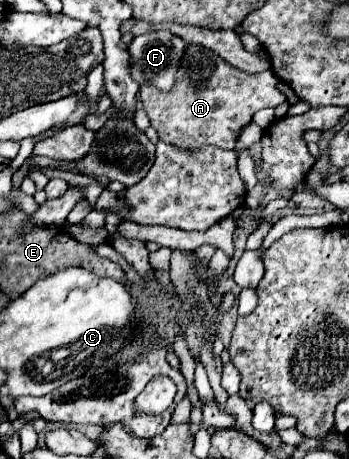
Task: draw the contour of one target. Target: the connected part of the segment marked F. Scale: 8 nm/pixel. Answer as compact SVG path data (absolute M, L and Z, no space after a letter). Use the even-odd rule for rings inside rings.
M153 29L147 31L143 35L137 35L131 39L131 43L127 45L127 51L131 55L131 77L139 83L139 85L153 85L159 91L171 91L175 85L175 75L179 71L181 59L185 55L187 49L187 41L173 35L167 29Z

